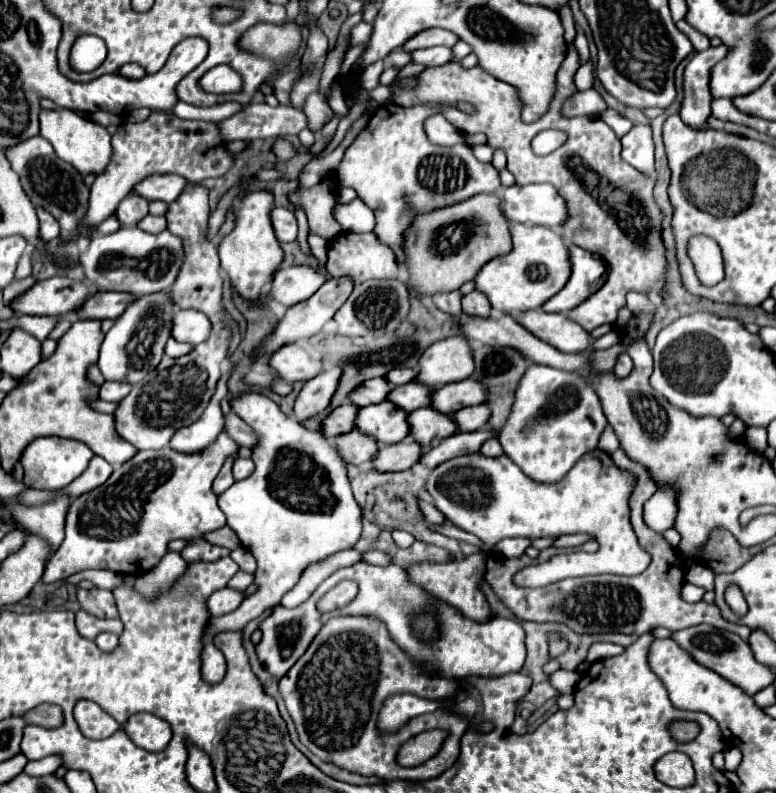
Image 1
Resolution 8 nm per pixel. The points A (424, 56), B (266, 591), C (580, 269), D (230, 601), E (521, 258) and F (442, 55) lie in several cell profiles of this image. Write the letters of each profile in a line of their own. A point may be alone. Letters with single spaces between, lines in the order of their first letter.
A F
B
C
D
E

